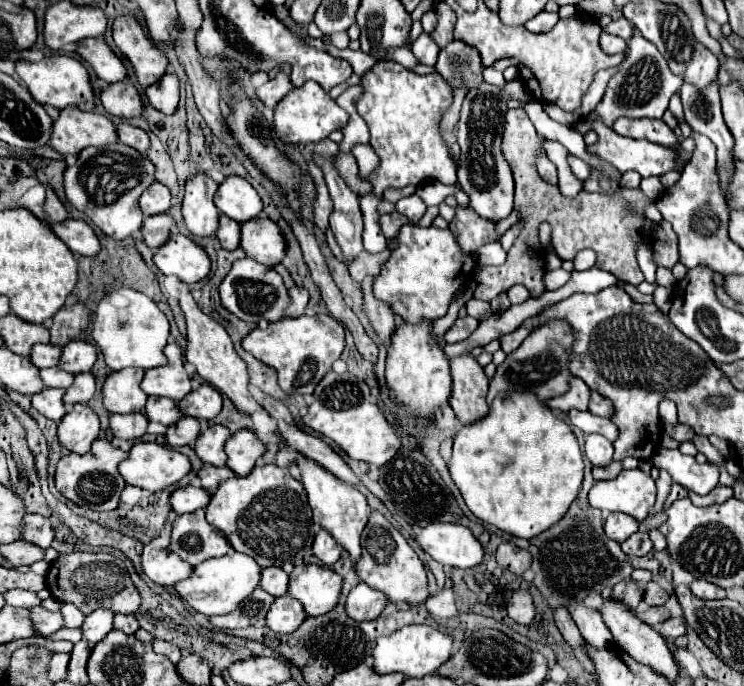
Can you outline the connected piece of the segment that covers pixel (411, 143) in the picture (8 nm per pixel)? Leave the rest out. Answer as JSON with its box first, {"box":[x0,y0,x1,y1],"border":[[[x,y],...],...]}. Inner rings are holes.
{"box":[356,62,456,194],"border":[[[376,62],[366,74],[362,74],[362,94],[356,100],[356,110],[370,126],[370,146],[380,156],[380,166],[368,176],[376,194],[382,194],[386,188],[404,188],[408,184],[422,184],[430,180],[440,180],[442,184],[456,184],[456,160],[450,154],[448,144],[442,138],[440,120],[453,102],[453,93],[449,84],[436,73],[421,76],[412,70],[406,70],[398,62]]]}

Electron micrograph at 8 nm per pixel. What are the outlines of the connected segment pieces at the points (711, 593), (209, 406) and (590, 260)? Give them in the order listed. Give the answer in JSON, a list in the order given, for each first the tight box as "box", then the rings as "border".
[{"box":[690,580,726,600],"border":[[[694,580],[690,584],[690,590],[694,596],[702,598],[702,600],[718,600],[718,598],[726,598],[726,590],[722,590],[720,586],[714,586],[706,580]]]},{"box":[178,384,222,420],"border":[[[202,384],[198,390],[192,390],[186,398],[182,398],[178,408],[184,416],[212,420],[222,410],[222,394],[210,384]]]},{"box":[574,248,596,270],"border":[[[590,248],[580,250],[580,252],[576,254],[576,258],[574,258],[574,268],[576,268],[576,270],[584,270],[584,268],[594,266],[594,264],[596,264],[596,254],[594,254],[594,250],[590,250]]]}]

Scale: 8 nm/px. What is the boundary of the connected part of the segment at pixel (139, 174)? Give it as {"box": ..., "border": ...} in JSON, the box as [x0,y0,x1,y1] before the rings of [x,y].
{"box":[64,142,154,240],"border":[[[122,142],[82,150],[76,164],[68,166],[64,172],[68,202],[84,212],[106,236],[114,240],[124,240],[140,230],[142,210],[138,206],[138,198],[154,180],[154,164],[148,156]]]}

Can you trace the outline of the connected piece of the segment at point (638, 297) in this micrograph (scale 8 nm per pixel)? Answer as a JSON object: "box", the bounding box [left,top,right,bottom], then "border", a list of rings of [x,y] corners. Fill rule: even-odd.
{"box":[618,282,652,304],"border":[[[618,282],[628,294],[630,294],[630,298],[634,300],[634,302],[638,302],[638,304],[648,304],[648,302],[652,302],[652,296],[646,296],[646,294],[640,294],[638,292],[638,288],[636,286],[632,286],[632,284],[626,284],[626,282]]]}

